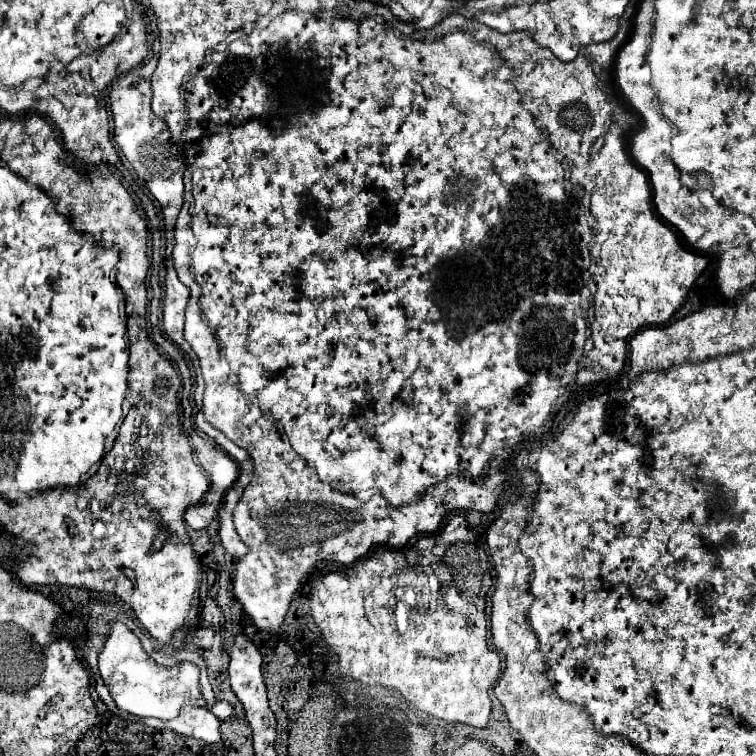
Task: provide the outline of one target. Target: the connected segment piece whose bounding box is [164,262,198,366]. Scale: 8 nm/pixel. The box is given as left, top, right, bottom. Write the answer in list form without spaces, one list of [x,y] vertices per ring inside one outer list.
[[[166,262],[166,296],[164,296],[164,332],[174,340],[186,354],[192,356],[192,364],[198,366],[198,358],[192,352],[190,344],[184,340],[184,308],[188,304],[190,290],[178,280],[172,262]]]

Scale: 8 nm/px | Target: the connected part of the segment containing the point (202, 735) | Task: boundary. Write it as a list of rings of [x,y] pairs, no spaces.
[[[190,652],[194,662],[202,668],[202,676],[200,676],[200,688],[202,688],[202,696],[206,698],[206,706],[198,708],[198,706],[184,706],[180,716],[176,720],[163,721],[155,718],[144,718],[144,724],[148,726],[154,726],[154,728],[168,728],[168,730],[174,730],[182,736],[188,736],[188,738],[198,738],[198,740],[204,740],[208,744],[216,744],[220,742],[220,720],[212,714],[212,704],[216,702],[214,698],[214,692],[212,692],[212,686],[208,682],[208,676],[206,676],[206,668],[202,664],[202,658],[196,656],[194,652]]]

